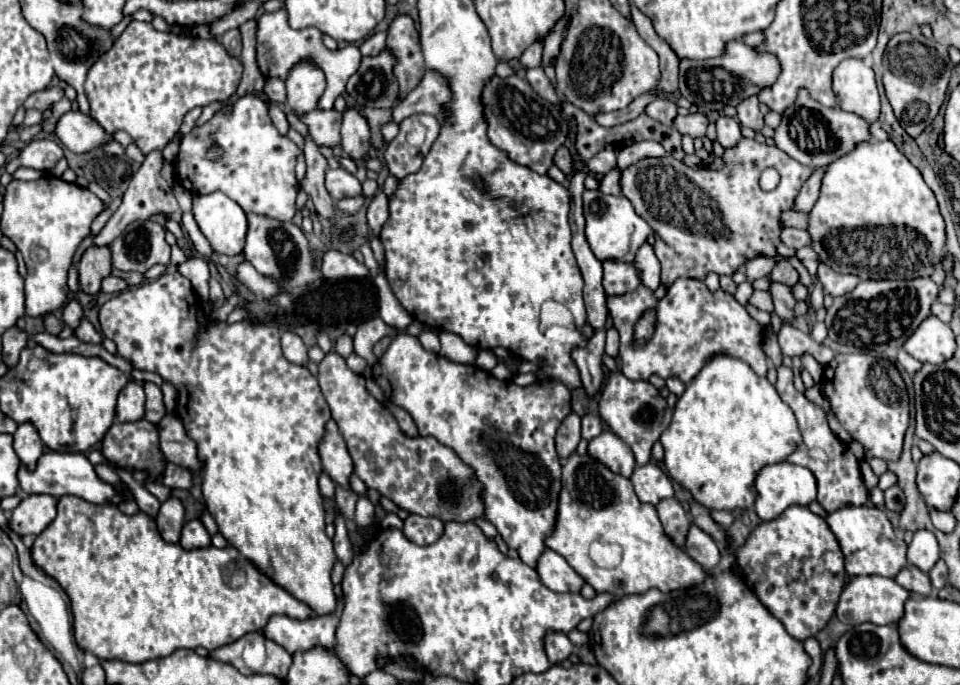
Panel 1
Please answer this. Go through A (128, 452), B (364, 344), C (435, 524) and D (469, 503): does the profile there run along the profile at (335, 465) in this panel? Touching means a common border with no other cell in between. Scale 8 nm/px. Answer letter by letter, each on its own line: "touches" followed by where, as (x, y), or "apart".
A: apart
B: apart
C: apart
D: touches (345, 443)

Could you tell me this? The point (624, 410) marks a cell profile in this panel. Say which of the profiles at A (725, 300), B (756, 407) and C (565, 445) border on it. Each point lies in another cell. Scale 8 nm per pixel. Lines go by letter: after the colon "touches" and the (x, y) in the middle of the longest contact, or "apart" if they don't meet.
A: touches (629, 378)
B: touches (668, 425)
C: apart

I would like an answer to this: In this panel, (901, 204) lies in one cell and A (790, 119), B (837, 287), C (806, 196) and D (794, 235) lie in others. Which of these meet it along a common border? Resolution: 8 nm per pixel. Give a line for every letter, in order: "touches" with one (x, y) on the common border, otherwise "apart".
A: touches (849, 152)
B: touches (839, 272)
C: touches (820, 190)
D: touches (810, 236)

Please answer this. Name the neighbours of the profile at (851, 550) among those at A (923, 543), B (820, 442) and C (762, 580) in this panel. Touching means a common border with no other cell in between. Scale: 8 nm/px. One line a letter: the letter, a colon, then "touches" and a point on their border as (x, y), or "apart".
A: touches (906, 556)
B: touches (845, 506)
C: touches (838, 542)

